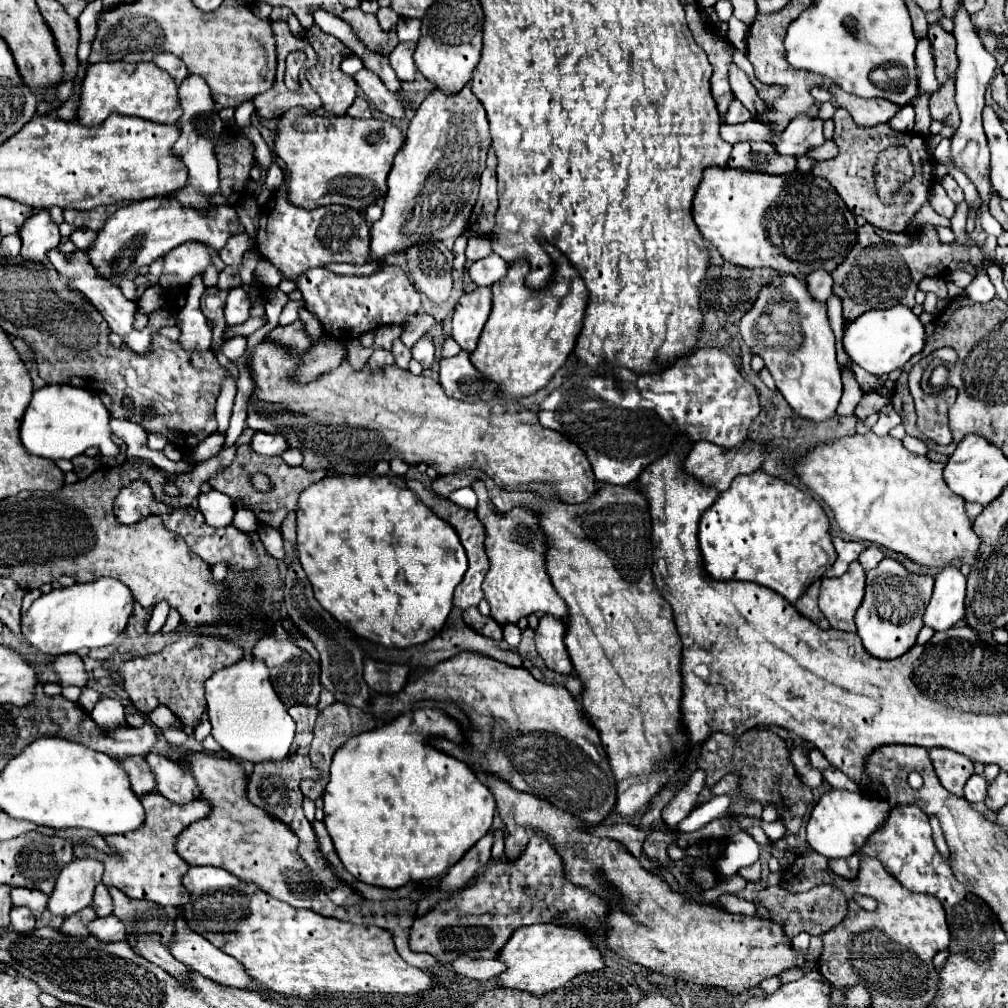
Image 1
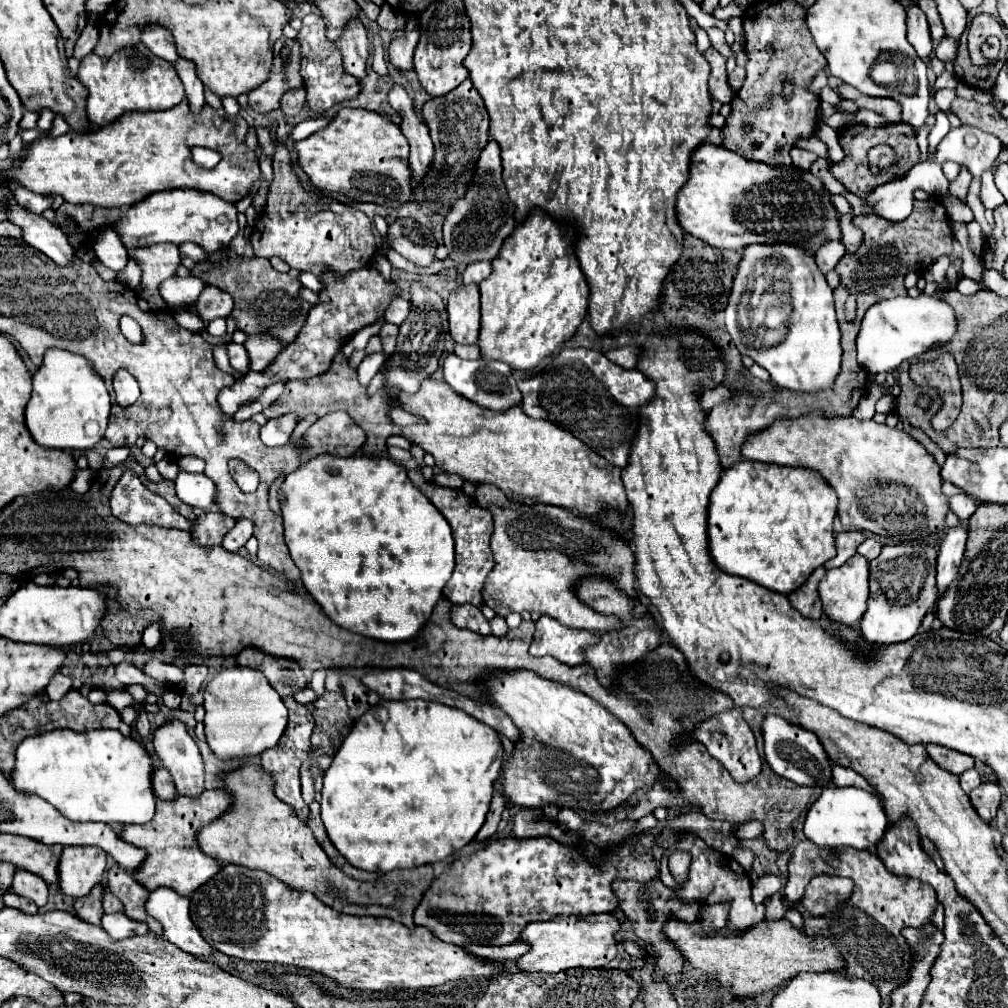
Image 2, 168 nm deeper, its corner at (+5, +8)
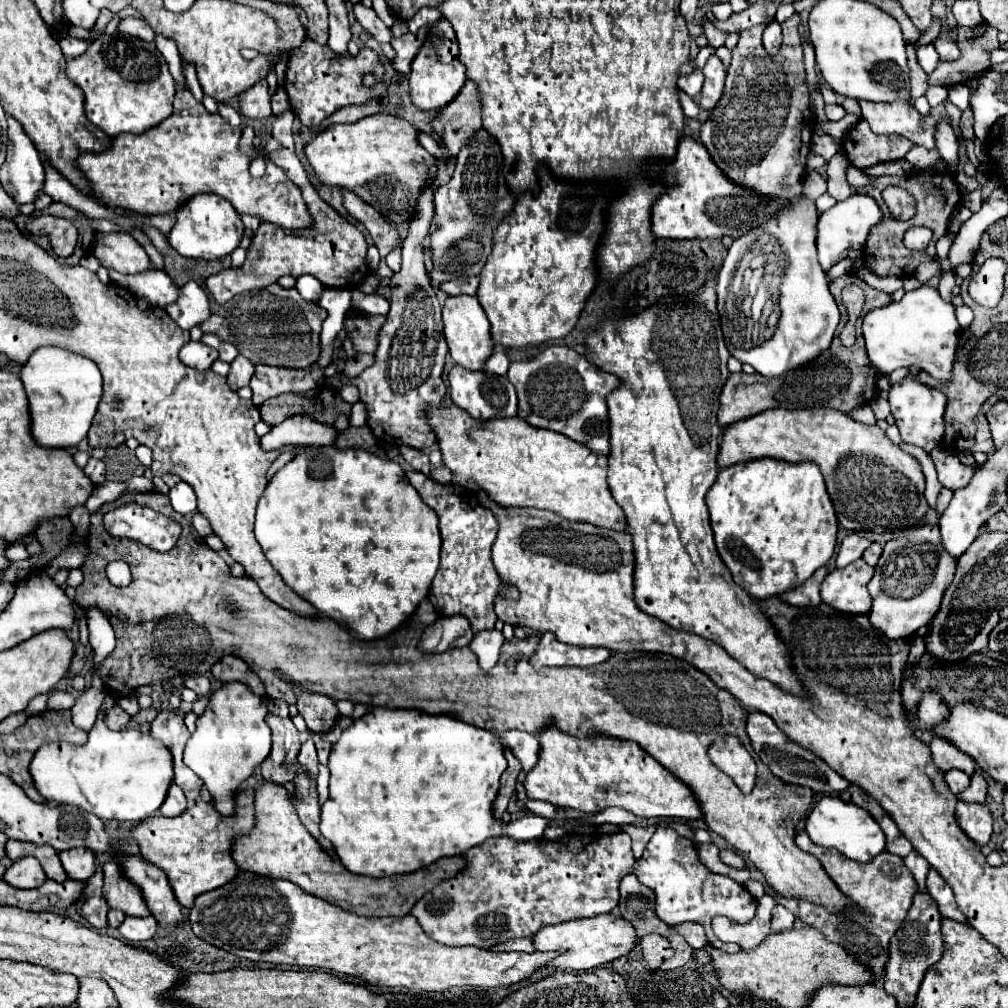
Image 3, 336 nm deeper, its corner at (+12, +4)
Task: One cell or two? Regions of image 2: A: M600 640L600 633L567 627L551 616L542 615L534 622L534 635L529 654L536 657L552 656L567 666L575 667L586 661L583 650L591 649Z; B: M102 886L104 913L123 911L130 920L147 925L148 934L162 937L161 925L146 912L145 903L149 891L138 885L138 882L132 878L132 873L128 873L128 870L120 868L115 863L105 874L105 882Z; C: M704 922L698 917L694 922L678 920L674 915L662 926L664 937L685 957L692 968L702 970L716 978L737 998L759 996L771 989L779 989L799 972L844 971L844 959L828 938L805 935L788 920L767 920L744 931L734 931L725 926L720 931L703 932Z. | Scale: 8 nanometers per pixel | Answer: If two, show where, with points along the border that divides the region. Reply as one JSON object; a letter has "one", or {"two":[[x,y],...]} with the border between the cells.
{"A":"one","B":{"two":[[106,882],[111,892],[122,903],[123,910]]},"C":"one"}

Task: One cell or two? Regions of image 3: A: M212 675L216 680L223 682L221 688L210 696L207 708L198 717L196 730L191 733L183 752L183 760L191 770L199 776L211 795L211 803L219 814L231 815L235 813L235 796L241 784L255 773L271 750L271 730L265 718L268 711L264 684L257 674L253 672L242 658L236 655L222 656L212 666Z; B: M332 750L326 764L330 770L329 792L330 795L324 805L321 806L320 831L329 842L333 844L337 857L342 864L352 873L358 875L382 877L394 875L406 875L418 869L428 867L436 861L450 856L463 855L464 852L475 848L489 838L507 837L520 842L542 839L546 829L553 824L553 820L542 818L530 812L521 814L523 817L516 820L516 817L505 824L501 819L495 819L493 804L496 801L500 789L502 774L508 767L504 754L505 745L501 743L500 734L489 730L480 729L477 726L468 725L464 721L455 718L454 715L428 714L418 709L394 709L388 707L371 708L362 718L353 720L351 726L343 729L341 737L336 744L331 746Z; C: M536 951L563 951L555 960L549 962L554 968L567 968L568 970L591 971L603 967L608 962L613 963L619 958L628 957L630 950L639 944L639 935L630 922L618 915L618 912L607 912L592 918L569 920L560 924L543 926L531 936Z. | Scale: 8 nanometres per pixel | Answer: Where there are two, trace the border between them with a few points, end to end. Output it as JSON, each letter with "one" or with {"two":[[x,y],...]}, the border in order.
{"A":{"two":[[224,684],[229,681],[240,681],[254,693],[265,698]]},"B":"one","C":"one"}

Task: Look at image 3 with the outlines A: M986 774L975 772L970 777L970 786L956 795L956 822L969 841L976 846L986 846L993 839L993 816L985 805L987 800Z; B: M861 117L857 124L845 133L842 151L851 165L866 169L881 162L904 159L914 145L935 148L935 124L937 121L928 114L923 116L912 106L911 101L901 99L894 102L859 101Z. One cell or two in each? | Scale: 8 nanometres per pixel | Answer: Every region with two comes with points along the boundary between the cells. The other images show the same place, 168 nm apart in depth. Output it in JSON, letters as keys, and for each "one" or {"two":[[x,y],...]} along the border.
{"A":{"two":[[957,801],[962,800],[984,804]]},"B":{"two":[[860,118],[876,133],[899,133],[907,137],[914,144]]}}

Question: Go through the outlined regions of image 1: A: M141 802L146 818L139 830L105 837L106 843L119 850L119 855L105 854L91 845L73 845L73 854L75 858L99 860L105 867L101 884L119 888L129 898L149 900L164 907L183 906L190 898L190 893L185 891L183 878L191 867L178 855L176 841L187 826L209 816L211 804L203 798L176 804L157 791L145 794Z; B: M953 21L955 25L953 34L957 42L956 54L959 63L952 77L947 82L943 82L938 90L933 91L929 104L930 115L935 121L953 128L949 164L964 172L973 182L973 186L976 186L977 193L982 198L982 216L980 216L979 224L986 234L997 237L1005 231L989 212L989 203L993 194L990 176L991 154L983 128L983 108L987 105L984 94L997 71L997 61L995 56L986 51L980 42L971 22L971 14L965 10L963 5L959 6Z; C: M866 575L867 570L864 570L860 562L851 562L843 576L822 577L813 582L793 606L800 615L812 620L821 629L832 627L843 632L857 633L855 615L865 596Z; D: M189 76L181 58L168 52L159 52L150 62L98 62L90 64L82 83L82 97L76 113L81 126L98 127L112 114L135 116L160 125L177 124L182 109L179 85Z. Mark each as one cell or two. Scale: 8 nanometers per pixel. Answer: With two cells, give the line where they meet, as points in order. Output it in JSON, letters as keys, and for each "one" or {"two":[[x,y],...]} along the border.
{"A":"one","B":{"two":[[954,74],[954,100],[960,117],[960,122],[954,130]]},"C":{"two":[[821,579],[818,591],[818,606],[829,626]]},"D":{"two":[[151,61],[163,69],[178,85]]}}

